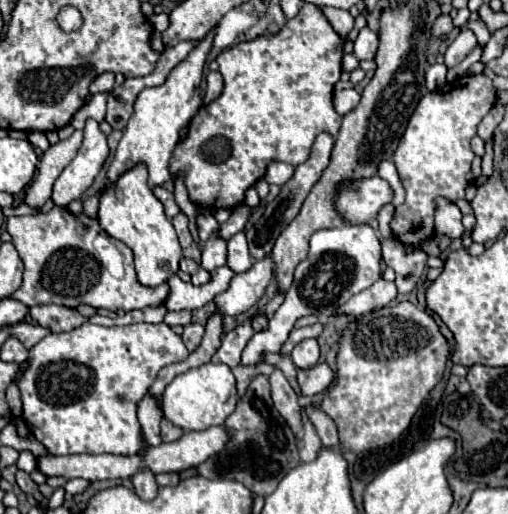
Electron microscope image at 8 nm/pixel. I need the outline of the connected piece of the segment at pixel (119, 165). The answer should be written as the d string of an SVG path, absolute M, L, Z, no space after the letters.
M213 30L199 42L199 46L187 56L187 60L183 60L181 64L177 64L171 70L171 74L163 86L145 88L139 94L139 98L135 102L135 112L123 132L123 138L115 152L115 158L107 170L105 188L111 188L121 174L131 170L139 162L147 166L147 172L149 172L147 182L151 188L163 186L171 178L169 176L169 158L179 142L179 132L183 126L187 126L191 122L191 118L203 106L203 100L199 94L199 84L201 84L207 54L211 50L211 42L213 42Z

